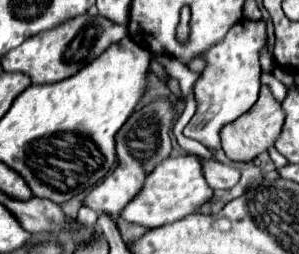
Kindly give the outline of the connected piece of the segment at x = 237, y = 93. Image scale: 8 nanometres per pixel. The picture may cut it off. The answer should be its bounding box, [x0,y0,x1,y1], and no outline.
[184,20,266,148]

